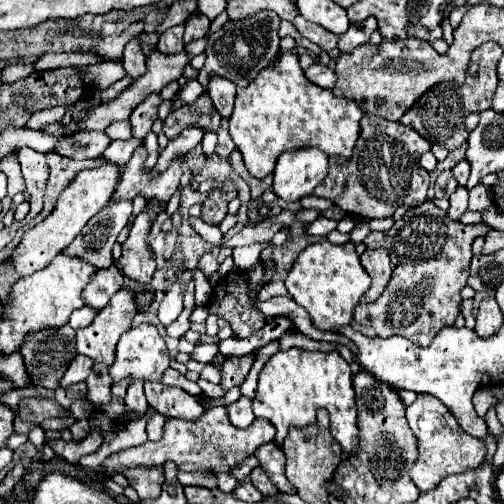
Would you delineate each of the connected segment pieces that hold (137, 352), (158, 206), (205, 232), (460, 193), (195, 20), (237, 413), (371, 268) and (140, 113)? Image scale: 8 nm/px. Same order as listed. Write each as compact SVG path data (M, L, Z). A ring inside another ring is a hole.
M140 324L120 336L116 346L116 358L110 364L108 372L112 382L120 382L124 376L128 376L130 368L134 378L156 382L161 380L168 366L170 366L170 356L166 340L158 334L156 326ZM120 358L128 358L128 362L122 362Z
M150 200L146 204L146 208L136 216L130 236L122 244L122 256L120 256L118 264L128 278L132 278L140 284L148 284L156 270L156 256L148 244L148 236L150 236L150 228L152 228L154 220L162 212L162 208L164 208L162 202Z
M190 218L190 224L205 241L221 243L223 235L218 226L207 224L201 218Z
M456 188L450 196L450 208L448 216L454 220L460 220L460 216L468 210L468 190L466 188Z
M192 14L186 20L186 32L184 32L184 42L192 42L198 40L202 36L206 36L206 32L210 30L210 20L204 14Z
M242 396L238 402L234 402L230 408L226 408L228 410L228 416L230 416L230 422L234 424L234 426L238 426L238 428L246 428L246 426L250 426L252 422L254 422L254 412L252 412L252 400L250 398L246 398L246 396Z
M378 248L378 250L366 250L362 256L362 266L364 270L370 274L372 278L372 286L370 290L362 296L360 304L370 304L374 302L382 292L384 288L388 286L390 282L390 276L392 276L392 266L390 266L390 254L386 248Z
M152 92L142 104L136 106L136 110L130 116L134 138L142 140L152 130L152 124L158 118L158 106L160 106L160 102L163 102L160 92Z

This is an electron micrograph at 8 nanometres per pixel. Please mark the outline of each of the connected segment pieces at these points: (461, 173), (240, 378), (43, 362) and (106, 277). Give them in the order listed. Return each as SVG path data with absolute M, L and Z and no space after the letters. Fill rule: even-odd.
M460 160L460 162L452 168L452 174L456 176L456 180L458 180L460 186L466 186L468 176L470 176L470 162L468 162L468 160Z
M254 354L242 356L242 358L226 358L226 362L220 368L220 374L222 374L220 386L232 388L232 386L236 386L236 382L244 382L250 372L252 362L254 362Z
M66 324L60 328L42 328L26 334L20 348L24 364L36 386L56 390L68 368L76 358L76 330Z
M114 264L110 268L96 270L90 278L90 284L82 292L84 306L90 306L94 310L104 308L110 302L112 294L122 288L122 284L124 284L124 276Z

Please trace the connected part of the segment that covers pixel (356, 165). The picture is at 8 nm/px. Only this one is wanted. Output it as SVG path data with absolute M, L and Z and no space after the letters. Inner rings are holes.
M366 114L362 118L362 136L358 138L354 156L350 160L336 156L330 158L328 176L314 188L314 196L330 198L348 216L356 218L388 218L400 206L420 206L426 202L430 174L418 164L418 160L428 150L430 142L412 128Z

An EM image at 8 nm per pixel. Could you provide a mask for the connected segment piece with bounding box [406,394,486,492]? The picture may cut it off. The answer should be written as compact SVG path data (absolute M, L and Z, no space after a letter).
M418 394L418 398L406 408L406 418L412 432L418 438L418 458L414 462L414 468L410 470L410 478L422 492L434 488L448 474L466 472L484 462L484 442L480 438L472 438L470 434L466 434L460 428L458 420L450 414L450 410L446 410L444 404L432 394Z

